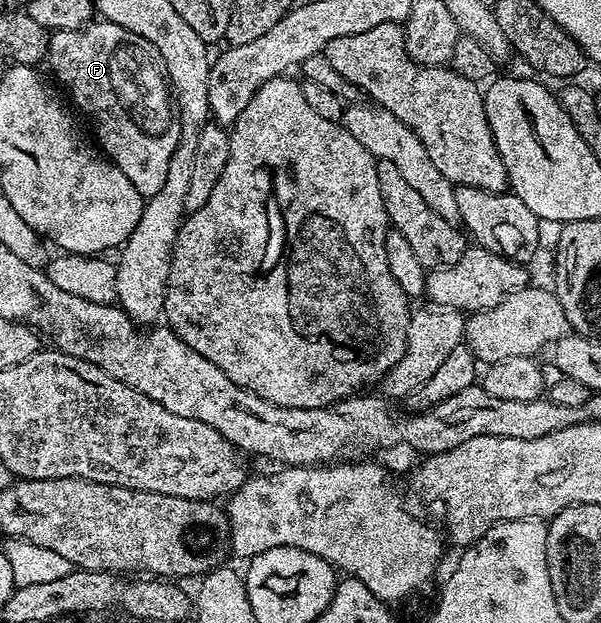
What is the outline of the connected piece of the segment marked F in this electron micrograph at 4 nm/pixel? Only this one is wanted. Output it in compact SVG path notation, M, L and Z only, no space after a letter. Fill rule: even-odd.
M103 19L89 20L87 25L77 29L57 29L48 39L46 65L64 85L72 88L71 104L81 109L92 120L96 128L95 140L109 161L117 165L134 183L140 196L147 199L158 195L166 183L166 173L170 171L170 159L178 147L180 139L180 115L174 104L174 94L168 83L168 72L158 47L126 27Z

